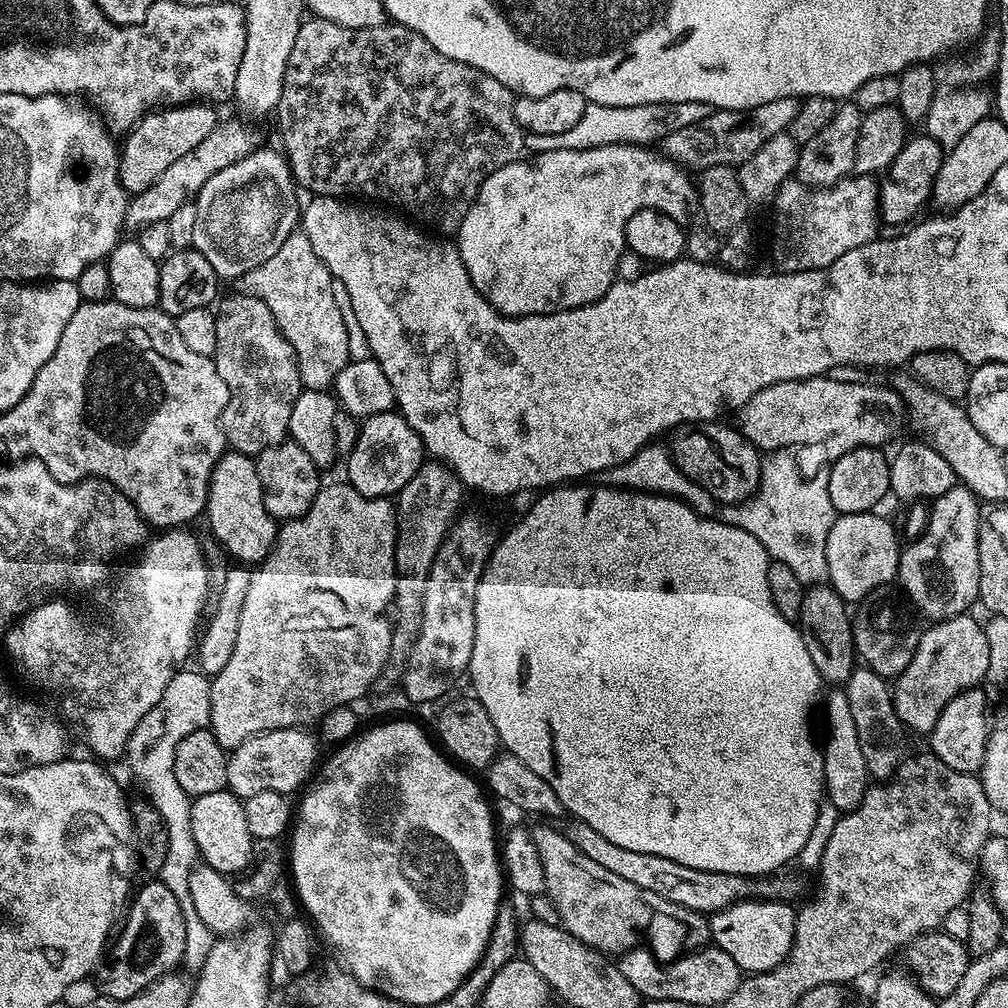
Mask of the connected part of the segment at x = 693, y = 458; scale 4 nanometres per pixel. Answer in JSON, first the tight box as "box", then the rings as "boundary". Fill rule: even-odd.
{"box":[670,422,762,505],"boundary":[[[701,422],[677,431],[671,437],[670,451],[677,469],[694,483],[701,484],[721,505],[742,504],[757,495],[762,456],[735,427],[727,428],[720,423],[724,422]]]}

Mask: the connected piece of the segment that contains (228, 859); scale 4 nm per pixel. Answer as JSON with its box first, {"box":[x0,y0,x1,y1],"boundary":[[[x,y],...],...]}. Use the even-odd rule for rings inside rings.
{"box":[190,790,252,877],"boundary":[[[227,790],[214,794],[202,794],[193,799],[190,806],[190,827],[194,829],[194,842],[199,859],[224,877],[240,872],[250,859],[252,835],[246,826],[244,800]]]}

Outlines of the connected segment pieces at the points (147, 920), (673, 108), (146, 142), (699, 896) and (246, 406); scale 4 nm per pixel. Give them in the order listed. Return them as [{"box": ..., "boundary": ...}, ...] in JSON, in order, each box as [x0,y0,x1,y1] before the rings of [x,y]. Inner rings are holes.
[{"box":[99,882,186,1000],"boundary":[[[148,882],[144,889],[131,901],[132,909],[128,912],[128,921],[124,924],[124,929],[120,932],[120,941],[116,944],[116,949],[107,957],[106,963],[99,969],[100,980],[104,983],[103,995],[110,998],[125,1000],[134,994],[138,994],[143,988],[148,988],[155,980],[161,976],[171,973],[175,964],[179,965],[184,959],[184,947],[186,946],[186,922],[182,918],[182,906],[178,906],[178,898],[170,894],[170,890],[159,882]]]},{"box":[524,102,710,153],"boundary":[[[678,102],[677,104],[643,104],[642,106],[602,106],[590,104],[586,106],[582,119],[562,134],[527,133],[524,147],[529,153],[553,152],[554,150],[590,150],[598,146],[611,144],[639,144],[656,146],[666,138],[666,134],[674,134],[674,130],[682,130],[682,126],[694,126],[694,122],[702,122],[710,109],[707,104],[698,102]]]},{"box":[118,102,218,194],"boundary":[[[189,102],[175,106],[164,106],[159,110],[149,111],[123,137],[122,147],[118,152],[118,171],[120,185],[125,193],[135,194],[146,190],[159,176],[168,169],[182,154],[190,154],[198,142],[206,139],[216,129],[218,117],[211,103]]]},{"box":[566,819,800,914],"boundary":[[[573,819],[572,825],[566,828],[566,834],[590,858],[598,862],[598,866],[606,866],[606,870],[618,874],[618,878],[626,878],[626,882],[634,882],[634,886],[642,886],[642,890],[651,890],[658,898],[666,898],[666,902],[680,904],[692,912],[715,914],[734,906],[743,900],[759,898],[762,900],[791,901],[791,896],[800,892],[800,884],[785,874],[769,874],[767,876],[743,876],[742,874],[722,874],[710,870],[694,870],[694,866],[682,866],[678,862],[670,862],[670,858],[660,858],[658,854],[641,854],[639,850],[626,850],[622,846],[614,846],[603,834],[598,834],[594,826],[586,826],[581,820]]]},{"box":[214,291,302,458],"boundary":[[[237,291],[235,295],[225,295],[215,309],[218,346],[214,359],[218,374],[222,374],[222,382],[226,382],[229,391],[228,401],[220,416],[220,425],[227,447],[231,451],[255,458],[262,450],[283,444],[289,439],[290,410],[294,410],[294,402],[302,390],[302,385],[294,350],[287,338],[281,334],[274,314],[270,314],[270,306],[266,306],[266,302],[256,296],[249,296],[247,292]]]}]

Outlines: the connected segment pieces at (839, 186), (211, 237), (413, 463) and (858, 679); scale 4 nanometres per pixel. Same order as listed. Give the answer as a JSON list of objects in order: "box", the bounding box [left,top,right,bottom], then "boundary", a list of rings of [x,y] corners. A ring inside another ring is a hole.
[{"box":[772,174,880,272],"boundary":[[[852,174],[847,178],[824,188],[824,196],[804,196],[800,192],[800,181],[793,178],[788,180],[776,195],[774,209],[776,208],[776,225],[772,228],[772,256],[776,259],[775,267],[781,272],[801,272],[802,270],[818,270],[830,266],[846,250],[854,250],[866,242],[877,239],[876,224],[878,225],[877,200],[880,189],[877,181],[868,174]]]},{"box":[192,146,302,281],"boundary":[[[264,146],[257,147],[255,152],[251,152],[249,156],[242,158],[242,162],[234,162],[234,166],[226,166],[226,170],[218,170],[218,174],[214,174],[214,178],[210,178],[210,182],[206,182],[206,186],[202,186],[202,190],[196,193],[194,197],[198,218],[194,225],[194,242],[192,247],[202,254],[202,258],[206,258],[206,262],[210,262],[210,266],[214,266],[217,276],[225,281],[239,281],[240,277],[245,276],[250,270],[262,266],[262,262],[266,262],[266,258],[274,258],[278,246],[282,246],[282,242],[286,242],[286,238],[291,232],[297,231],[298,221],[302,216],[301,201],[296,201],[298,185],[292,178],[292,169],[289,168],[287,159],[279,151],[276,152],[271,152],[270,149],[264,148]]]},{"box":[346,410,426,498],"boundary":[[[393,410],[369,416],[360,424],[354,450],[347,453],[346,460],[347,483],[358,490],[358,494],[392,498],[400,493],[406,482],[410,482],[410,478],[414,478],[414,474],[418,474],[420,465],[425,463],[426,453],[418,433],[405,422],[399,411]]]},{"box":[842,666,906,782],"boundary":[[[857,666],[848,681],[842,685],[842,690],[846,694],[846,702],[850,702],[854,727],[858,729],[858,742],[862,745],[862,758],[866,758],[869,777],[876,782],[893,779],[897,775],[900,763],[906,758],[906,751],[904,752],[906,729],[894,710],[889,681],[874,674],[874,670]]]}]

